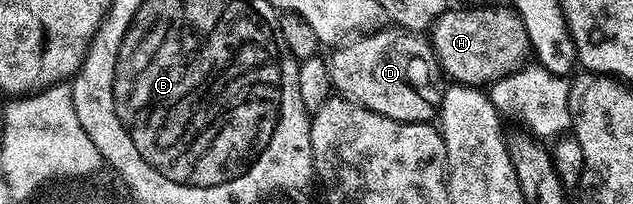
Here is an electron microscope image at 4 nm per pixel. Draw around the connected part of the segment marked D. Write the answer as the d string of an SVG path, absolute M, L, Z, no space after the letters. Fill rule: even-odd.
M387 29L352 37L332 49L326 64L334 93L398 122L431 122L443 103L445 78L430 41L410 30Z

